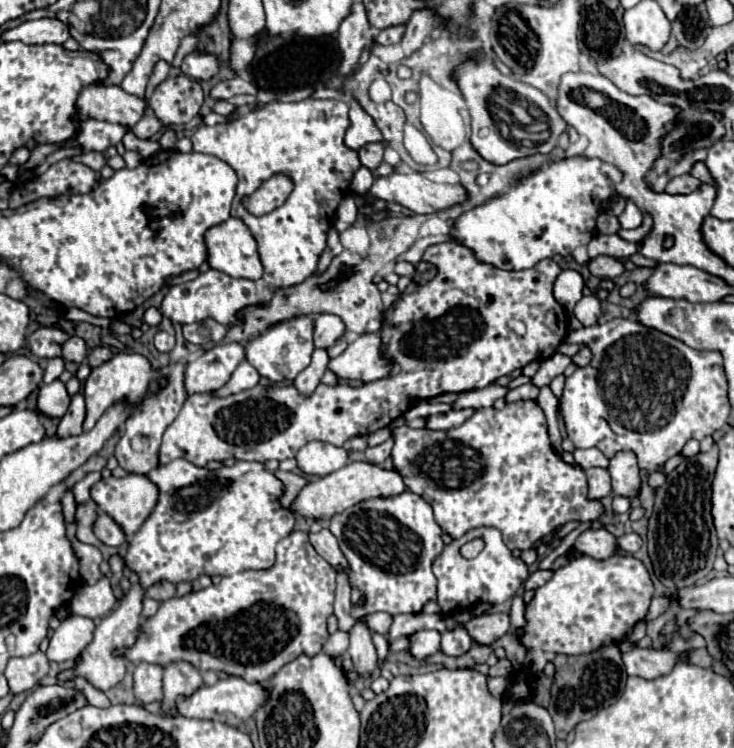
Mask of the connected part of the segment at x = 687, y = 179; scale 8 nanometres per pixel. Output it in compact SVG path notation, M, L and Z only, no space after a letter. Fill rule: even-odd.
M683 174L683 176L675 176L667 182L665 192L667 194L691 194L693 190L697 190L701 186L701 180L697 180L691 174Z

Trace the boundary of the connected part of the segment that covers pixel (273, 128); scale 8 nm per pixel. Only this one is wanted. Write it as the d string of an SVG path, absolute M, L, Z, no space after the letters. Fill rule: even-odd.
M305 98L301 102L267 102L265 106L247 104L235 108L229 116L237 114L237 118L229 118L227 122L215 124L215 126L199 126L193 136L193 152L211 154L227 162L239 176L237 194L231 206L231 216L243 220L249 230L253 232L257 244L259 244L259 256L263 262L263 280L271 290L285 288L291 284L303 282L309 274L317 270L317 262L321 252L325 250L327 230L333 224L335 210L339 202L349 194L349 184L353 178L353 172L361 166L357 152L349 150L343 144L343 136L349 128L349 106L345 100L317 100L317 98ZM275 174L285 174L293 182L293 192L285 200L283 206L275 208L273 212L265 216L247 216L247 208L243 206L243 198L253 194L265 180L269 180Z

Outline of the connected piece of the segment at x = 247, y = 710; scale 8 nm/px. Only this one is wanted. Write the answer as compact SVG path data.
M229 676L213 686L197 688L191 696L177 696L175 710L179 716L197 718L197 720L217 720L229 726L239 726L255 714L255 708L263 704L263 700L267 700L267 692L263 692L261 684L247 684L243 678Z

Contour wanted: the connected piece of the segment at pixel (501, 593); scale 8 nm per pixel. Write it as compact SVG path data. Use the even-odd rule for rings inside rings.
M475 528L467 532L467 536L453 540L445 546L443 554L433 562L433 574L437 576L437 602L443 608L443 612L453 612L459 608L473 608L481 602L489 604L501 604L509 598L513 598L521 584L527 580L529 570L527 564L521 558L515 558L511 550L503 544L503 538L499 536L499 530L495 528ZM475 538L481 538L485 542L481 554L473 560L467 560L459 554L459 548Z

